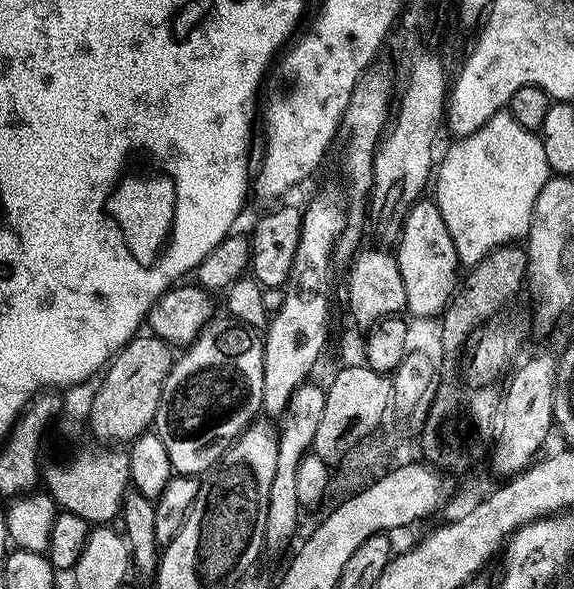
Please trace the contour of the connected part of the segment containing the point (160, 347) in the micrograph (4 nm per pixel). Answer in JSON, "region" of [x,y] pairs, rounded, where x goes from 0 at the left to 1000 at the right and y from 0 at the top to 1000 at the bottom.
{"region":[[[251,567],[240,569],[237,574],[232,574],[230,579],[223,582],[213,593],[211,596],[206,596],[204,601],[199,603],[199,608],[195,610],[195,615],[188,620],[188,625],[185,626],[185,632],[181,633],[181,645],[174,647],[174,652],[169,657],[167,672],[157,689],[155,696],[155,708],[152,711],[152,723],[157,723],[160,733],[172,744],[172,747],[183,747],[176,744],[197,744],[200,747],[211,747],[218,752],[214,754],[225,754],[230,752],[230,749],[237,744],[240,744],[246,737],[254,735],[261,723],[268,718],[268,713],[274,708],[274,696],[275,696],[275,686],[277,679],[282,676],[282,659],[284,652],[289,649],[291,638],[296,635],[296,626],[301,623],[303,613],[305,613],[305,598],[300,587],[282,577],[279,572],[268,567],[254,567],[256,570],[251,570]]]}

